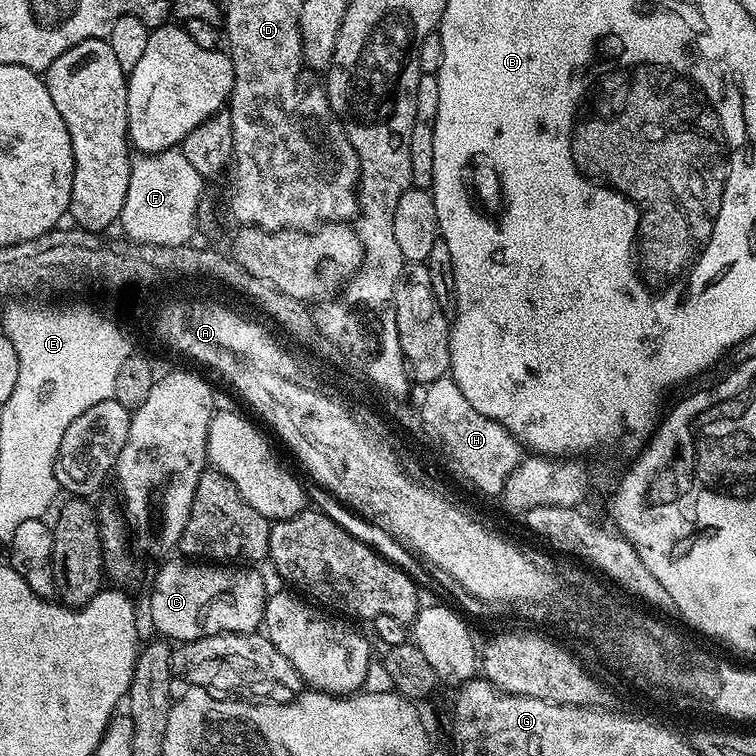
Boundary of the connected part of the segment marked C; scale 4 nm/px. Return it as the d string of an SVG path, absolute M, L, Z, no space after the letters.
M179 559L164 562L150 594L150 618L159 635L184 643L218 633L255 632L261 627L268 589L255 567Z

